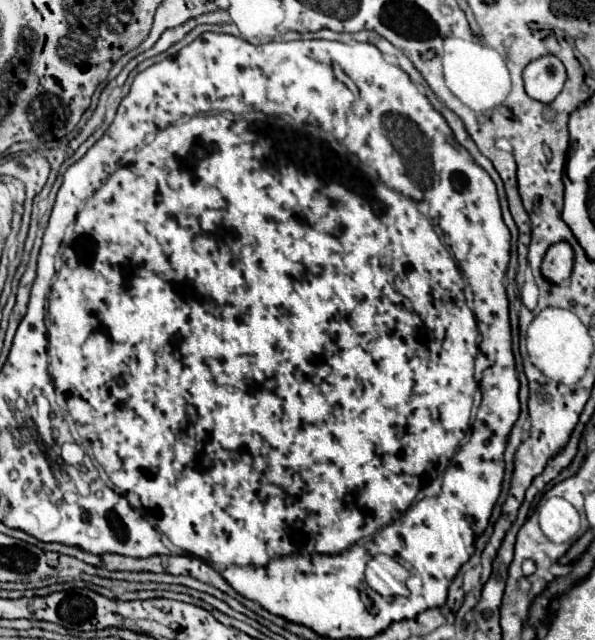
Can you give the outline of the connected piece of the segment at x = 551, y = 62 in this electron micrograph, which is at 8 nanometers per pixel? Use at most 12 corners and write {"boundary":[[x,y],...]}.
{"boundary":[[554,55],[524,69],[532,99],[550,103],[562,91],[566,69]]}

